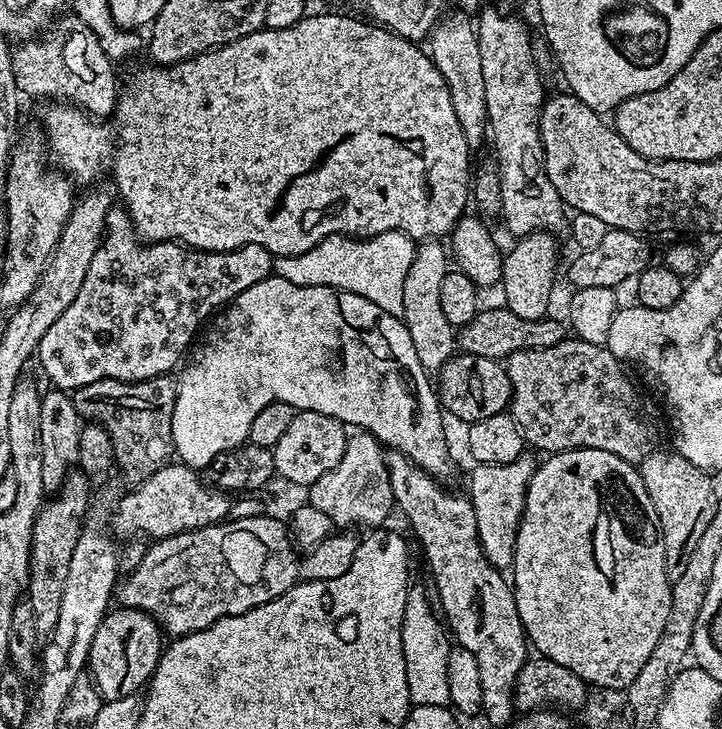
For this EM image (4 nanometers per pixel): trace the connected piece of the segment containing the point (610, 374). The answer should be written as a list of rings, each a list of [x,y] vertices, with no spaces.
[[[565,338],[554,346],[518,350],[506,361],[512,403],[510,414],[524,433],[525,445],[541,448],[544,454],[569,452],[579,448],[610,450],[626,462],[639,466],[650,453],[657,451],[656,428],[627,376],[625,365],[605,345],[591,344],[585,340]]]

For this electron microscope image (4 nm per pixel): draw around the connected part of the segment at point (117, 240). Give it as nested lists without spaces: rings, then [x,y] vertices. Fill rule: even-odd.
[[[112,210],[108,213],[107,231],[104,233],[100,248],[97,250],[97,253],[94,254],[94,258],[91,259],[90,270],[87,271],[86,278],[83,279],[82,288],[78,294],[75,295],[74,302],[71,302],[70,306],[66,307],[62,316],[58,318],[58,320],[50,326],[50,330],[47,330],[46,334],[42,336],[38,351],[40,368],[48,375],[48,380],[50,382],[48,384],[55,386],[57,389],[75,390],[87,384],[98,382],[99,380],[135,382],[138,380],[149,380],[155,376],[163,376],[171,373],[173,371],[171,368],[174,367],[176,363],[179,365],[181,361],[185,359],[190,345],[197,339],[198,333],[201,331],[200,323],[202,323],[204,319],[207,321],[213,313],[223,309],[235,296],[242,294],[242,290],[254,286],[254,282],[262,282],[268,276],[273,275],[274,272],[274,257],[272,253],[267,252],[260,244],[247,244],[241,248],[234,249],[233,252],[198,252],[194,248],[189,248],[171,240],[141,242],[135,235],[129,234],[129,236],[124,236],[124,228],[126,228],[126,230],[132,228],[132,219],[128,217],[127,211],[120,210],[120,212],[117,212],[117,210]]]

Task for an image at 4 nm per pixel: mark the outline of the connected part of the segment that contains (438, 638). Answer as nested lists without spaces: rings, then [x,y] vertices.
[[[409,587],[406,610],[402,618],[402,654],[406,658],[406,686],[410,690],[413,705],[445,706],[450,698],[446,662],[450,658],[453,645],[433,601],[429,600],[424,597],[422,589]]]

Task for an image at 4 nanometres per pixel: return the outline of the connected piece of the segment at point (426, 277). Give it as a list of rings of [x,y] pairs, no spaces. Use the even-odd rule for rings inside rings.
[[[439,239],[425,240],[416,244],[414,262],[410,262],[410,270],[406,270],[406,282],[402,286],[402,317],[404,325],[408,327],[410,342],[414,342],[414,350],[418,353],[418,362],[429,374],[439,373],[440,368],[453,356],[458,348],[458,336],[450,322],[446,322],[446,314],[442,314],[442,278],[450,271],[450,252],[444,248]]]

